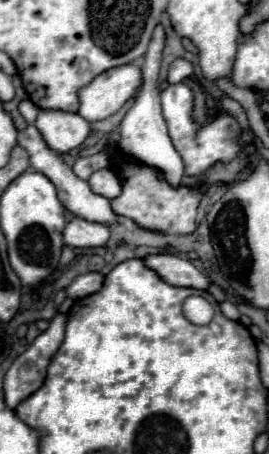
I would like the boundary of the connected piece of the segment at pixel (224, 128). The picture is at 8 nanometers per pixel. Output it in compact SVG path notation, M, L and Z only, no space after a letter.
M182 83L168 85L168 89L162 91L162 113L164 113L166 125L168 125L170 137L176 145L178 153L184 159L184 167L186 167L188 175L200 175L214 161L228 163L238 155L238 151L240 151L240 145L236 143L238 129L240 129L238 123L228 115L218 115L212 123L198 127L190 117L192 115L192 91L190 91L190 87L186 87Z

